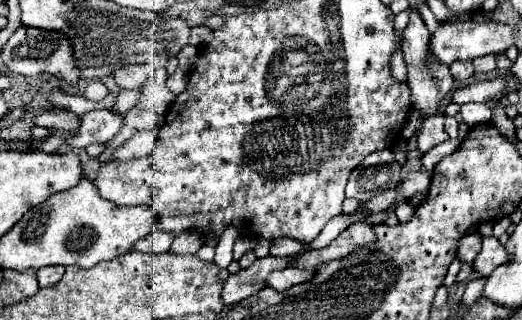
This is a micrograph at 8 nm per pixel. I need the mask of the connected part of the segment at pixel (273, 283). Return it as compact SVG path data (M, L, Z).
M286 267L286 269L274 271L274 273L266 279L266 283L268 283L268 287L274 287L276 291L284 291L284 289L296 285L296 283L308 281L312 275L314 275L314 269L310 269L310 271L298 271L298 269L294 269L294 267Z

